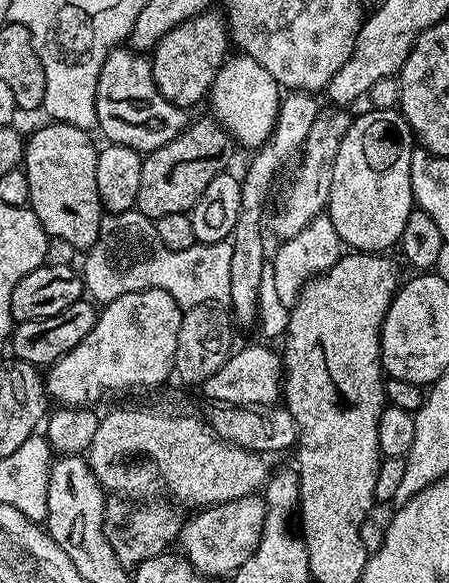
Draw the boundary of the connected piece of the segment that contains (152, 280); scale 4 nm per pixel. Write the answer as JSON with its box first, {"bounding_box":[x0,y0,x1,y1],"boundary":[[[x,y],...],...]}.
{"bounding_box":[80,209,232,309],"boundary":[[[136,209],[119,215],[103,214],[100,233],[84,258],[86,264],[80,267],[80,274],[85,290],[91,300],[102,305],[116,297],[124,297],[124,293],[144,289],[164,289],[164,293],[172,293],[183,309],[201,303],[226,301],[230,297],[232,249],[229,242],[195,245],[183,251],[173,251],[160,245],[154,220]]]}

